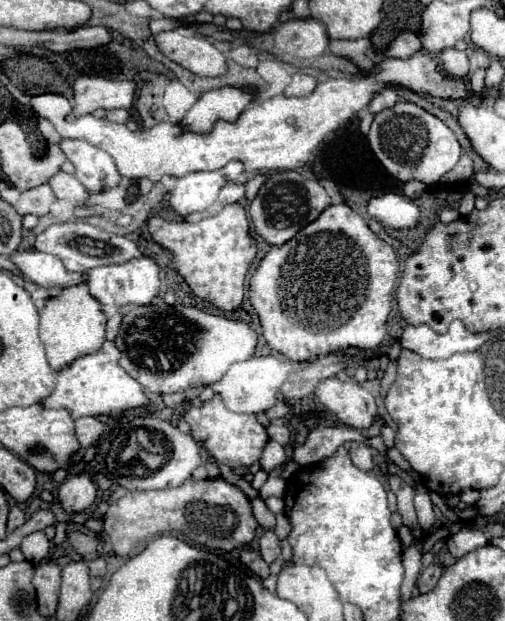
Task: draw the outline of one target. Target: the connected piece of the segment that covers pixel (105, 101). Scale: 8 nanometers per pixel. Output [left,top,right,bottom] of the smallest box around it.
[74,76,136,116]

